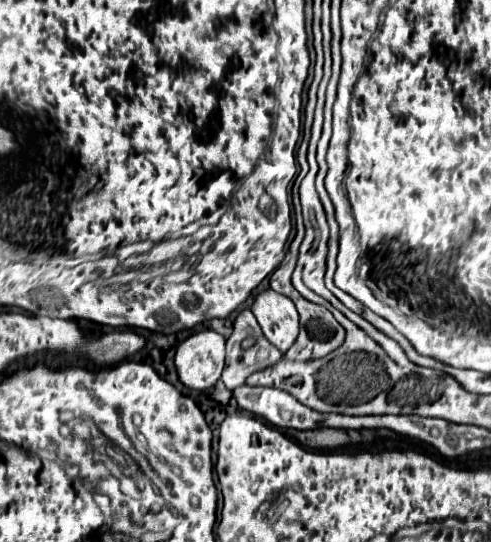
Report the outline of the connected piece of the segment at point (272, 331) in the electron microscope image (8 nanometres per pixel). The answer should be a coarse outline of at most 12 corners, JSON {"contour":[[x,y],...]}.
{"contour":[[275,290],[251,310],[263,336],[287,352],[299,334],[295,304]]}

